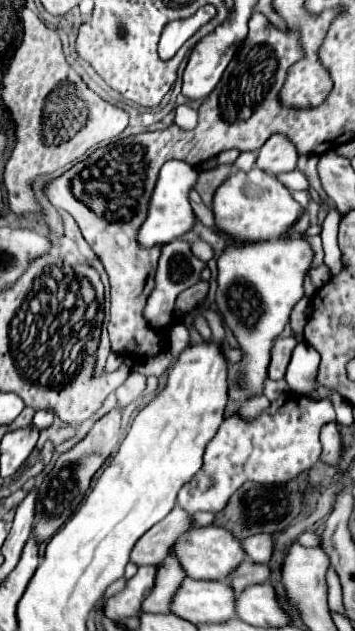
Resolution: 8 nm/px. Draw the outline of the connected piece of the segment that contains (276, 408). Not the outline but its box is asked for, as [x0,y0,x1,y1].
[178,391,336,513]

